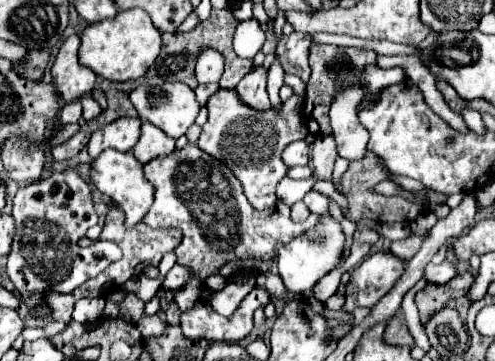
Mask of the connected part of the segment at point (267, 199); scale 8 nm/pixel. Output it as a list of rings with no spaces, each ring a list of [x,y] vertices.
[[[220,88],[214,96],[210,96],[208,120],[202,126],[202,134],[198,138],[198,148],[206,154],[222,160],[242,182],[244,194],[256,210],[266,210],[276,204],[276,184],[286,176],[286,164],[282,162],[282,152],[290,142],[302,140],[308,136],[304,118],[302,118],[302,96],[292,94],[286,104],[282,104],[282,114],[274,114],[274,110],[260,112],[238,100],[234,90]]]

